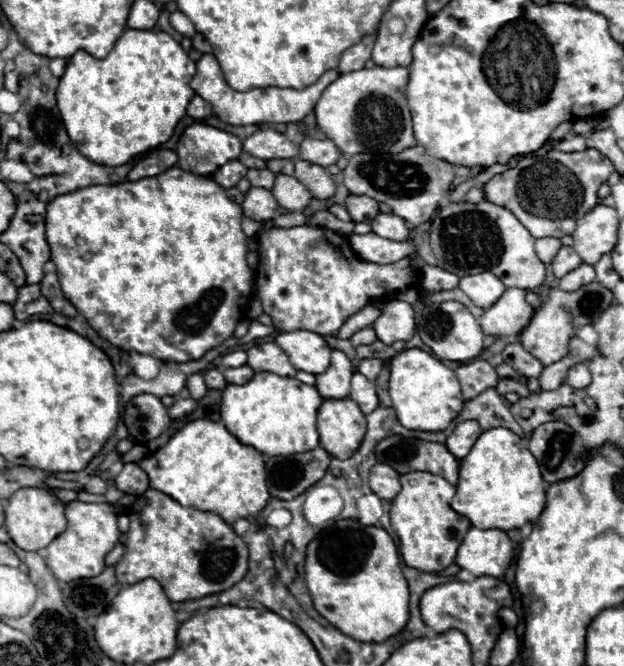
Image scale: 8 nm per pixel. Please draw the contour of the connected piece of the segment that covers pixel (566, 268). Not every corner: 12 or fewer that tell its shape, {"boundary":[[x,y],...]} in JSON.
{"boundary":[[562,246],[552,262],[556,278],[582,264],[574,248]]}

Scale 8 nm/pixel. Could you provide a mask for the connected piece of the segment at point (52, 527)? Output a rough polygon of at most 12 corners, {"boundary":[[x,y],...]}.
{"boundary":[[44,488],[6,502],[8,536],[42,550],[66,528],[64,504]]}

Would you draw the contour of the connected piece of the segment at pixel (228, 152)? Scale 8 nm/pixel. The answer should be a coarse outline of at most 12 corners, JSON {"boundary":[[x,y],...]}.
{"boundary":[[196,122],[180,136],[182,170],[212,176],[242,140]]}

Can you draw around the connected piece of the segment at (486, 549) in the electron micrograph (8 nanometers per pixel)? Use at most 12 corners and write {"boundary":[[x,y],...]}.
{"boundary":[[470,528],[456,564],[502,578],[512,560],[504,530]]}

